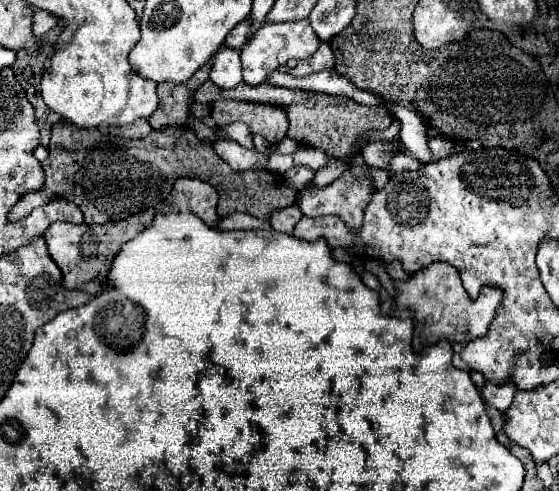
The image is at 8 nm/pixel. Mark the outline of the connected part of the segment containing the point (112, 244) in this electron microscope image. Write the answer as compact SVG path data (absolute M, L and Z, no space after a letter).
M152 208L138 212L130 216L128 220L118 222L106 222L106 224L68 224L68 222L54 222L44 238L48 244L48 252L52 260L58 264L64 276L64 286L68 290L82 290L90 296L98 294L100 282L104 282L106 272L112 264L112 258L118 254L118 250L132 240L136 234L140 234L150 222L152 222Z

